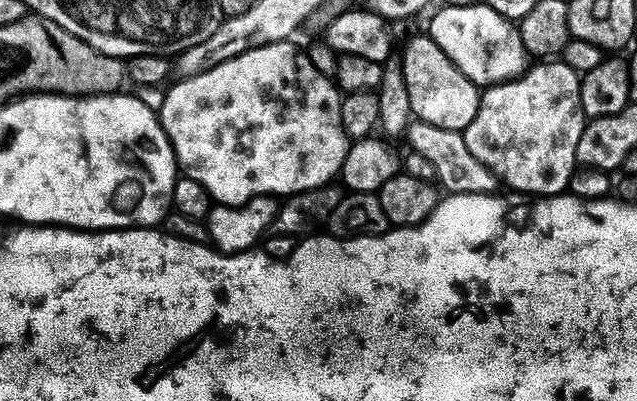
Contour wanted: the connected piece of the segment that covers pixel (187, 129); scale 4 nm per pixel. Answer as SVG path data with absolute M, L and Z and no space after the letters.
M292 41L267 43L261 47L255 47L238 57L230 57L230 61L222 61L222 65L214 65L197 75L177 78L172 85L172 88L167 88L164 91L164 100L158 112L160 124L174 149L179 170L187 178L198 181L198 185L202 185L202 189L206 189L206 193L216 203L238 205L259 195L271 195L273 197L297 195L315 187L329 186L339 176L340 166L342 161L346 161L346 153L350 146L350 140L348 134L344 131L342 117L340 116L342 92L329 76L323 75L314 67L308 54L303 50L299 51L292 44Z

